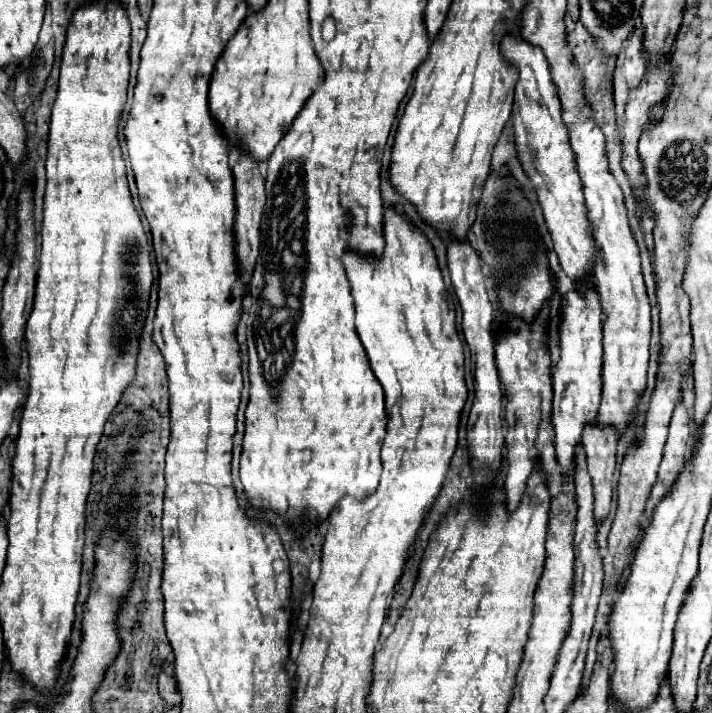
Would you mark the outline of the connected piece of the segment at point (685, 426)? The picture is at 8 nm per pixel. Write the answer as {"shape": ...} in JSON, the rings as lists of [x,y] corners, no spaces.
{"shape":[[[679,401],[673,411],[671,423],[669,423],[669,437],[667,437],[667,443],[663,449],[663,461],[657,471],[657,481],[651,489],[651,495],[649,495],[649,501],[645,507],[645,515],[649,521],[653,519],[655,507],[667,497],[667,493],[675,485],[675,481],[685,465],[685,459],[689,457],[691,435],[693,435],[691,415],[689,415],[687,407],[683,405],[683,401]]]}

